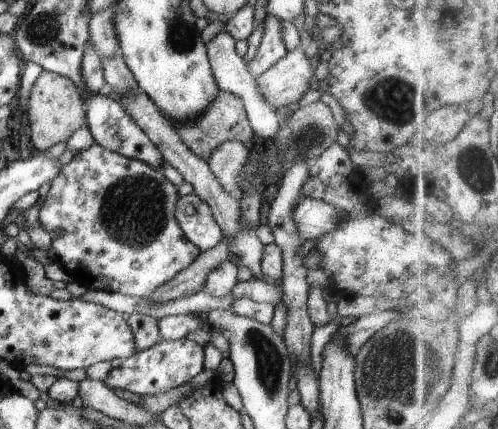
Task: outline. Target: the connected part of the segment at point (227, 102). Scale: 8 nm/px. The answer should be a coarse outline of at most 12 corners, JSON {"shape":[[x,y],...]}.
{"shape":[[220,91],[199,117],[171,122],[206,162],[226,141],[251,145],[242,99]]}

